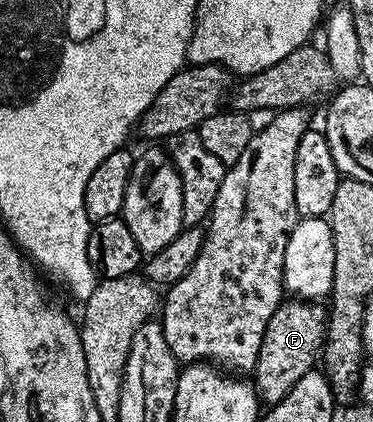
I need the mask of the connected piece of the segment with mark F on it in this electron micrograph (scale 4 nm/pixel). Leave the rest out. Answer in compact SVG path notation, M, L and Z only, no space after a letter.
M284 300L280 302L277 312L269 316L269 324L261 340L261 352L253 371L253 385L264 403L279 402L291 391L293 384L297 384L297 380L305 376L305 372L316 369L329 317L328 311L319 306L322 305L311 300Z

